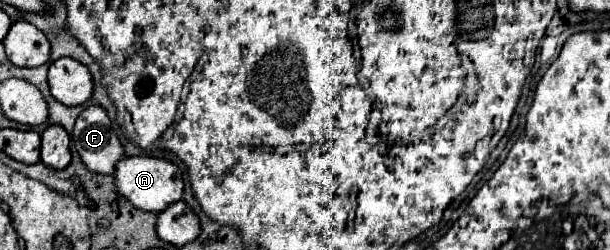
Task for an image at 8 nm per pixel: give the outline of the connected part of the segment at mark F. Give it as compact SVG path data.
M87 107L79 113L73 127L73 149L89 171L111 175L115 163L123 157L117 131L101 107Z

